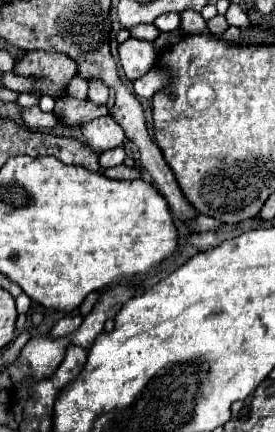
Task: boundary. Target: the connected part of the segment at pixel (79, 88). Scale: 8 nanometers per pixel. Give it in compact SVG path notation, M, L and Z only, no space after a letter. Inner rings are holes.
M73 78L71 80L71 84L69 84L69 96L73 96L73 98L79 98L79 100L85 100L87 98L87 88L89 88L89 84L87 84L87 80L85 78Z

